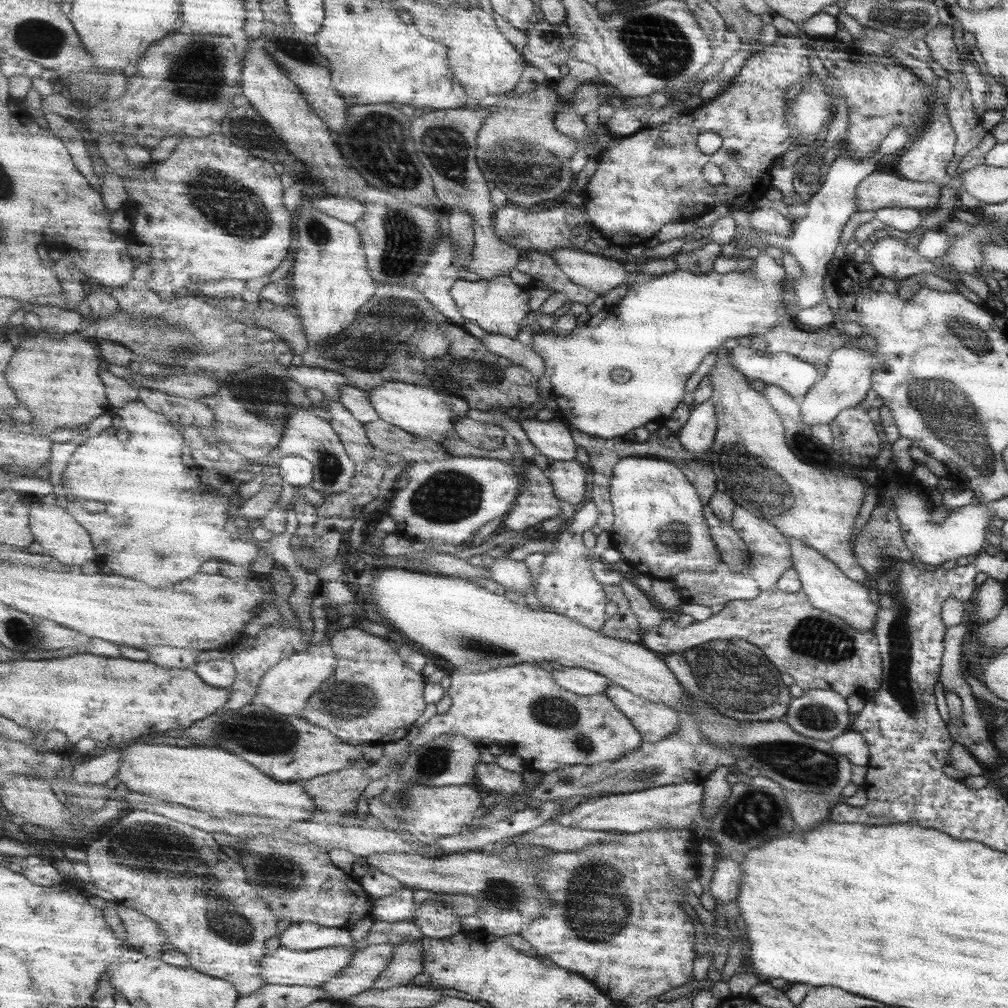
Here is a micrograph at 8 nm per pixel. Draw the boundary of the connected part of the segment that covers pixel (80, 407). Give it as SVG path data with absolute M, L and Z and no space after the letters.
M37 332L35 336L27 338L23 344L17 344L17 352L11 358L11 364L7 368L7 380L23 406L31 412L35 418L33 426L37 434L47 434L51 436L57 428L77 428L83 430L89 422L93 422L99 414L111 412L111 402L107 396L107 384L101 378L101 348L93 346L85 336L73 332L73 334L47 334L47 332Z

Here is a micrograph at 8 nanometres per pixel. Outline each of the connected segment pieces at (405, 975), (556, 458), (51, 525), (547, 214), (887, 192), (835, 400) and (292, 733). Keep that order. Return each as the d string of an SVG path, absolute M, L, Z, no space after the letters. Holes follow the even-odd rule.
M425 940L403 942L395 946L395 956L389 968L379 976L375 988L395 988L409 986L413 978L425 972Z
M537 418L521 420L523 430L527 432L531 444L547 456L551 462L573 462L577 458L577 442L567 424L563 420L541 422Z
M41 500L33 502L33 536L37 536L37 544L43 548L43 554L55 558L65 568L73 570L73 568L83 568L87 564L99 562L97 544L91 542L89 532L77 522L77 516L73 518L71 512L61 506L45 504Z
M567 202L565 206L559 206L559 208L551 208L551 210L545 210L545 212L527 212L527 208L521 208L521 206L513 206L513 204L507 204L505 208L497 210L497 218L495 218L495 228L497 228L497 234L513 244L515 248L519 248L521 252L525 250L539 250L539 252L545 252L549 254L551 250L559 248L559 246L565 246L565 248L573 248L573 240L577 238L573 234L573 226L569 226L569 220L567 216L571 218L571 214L567 212L567 206L571 206L575 210L575 206L571 202Z
M873 172L855 188L857 212L881 208L913 208L931 210L939 202L941 188L925 182L909 182L891 174Z
M847 342L847 346L843 346L839 350L833 350L833 354L829 356L825 374L819 376L819 380L803 396L795 396L795 402L797 402L799 414L801 414L801 422L809 428L813 428L817 424L829 426L829 422L841 410L865 406L871 400L873 370L875 370L875 356L871 352L859 352L859 348L855 348L851 342Z
M247 704L241 710L223 708L217 714L193 724L187 730L179 732L197 744L197 748L223 748L231 754L253 762L257 768L265 770L265 774L277 778L279 782L291 780L309 780L321 774L333 774L345 768L365 768L365 754L361 746L347 744L343 738L333 734L327 728L321 728L309 722L303 716L287 716L273 712L267 706ZM273 764L281 764L273 766ZM291 766L291 768L285 768Z

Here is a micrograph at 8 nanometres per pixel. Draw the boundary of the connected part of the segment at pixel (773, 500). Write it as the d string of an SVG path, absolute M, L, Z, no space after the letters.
M721 352L717 356L717 364L713 366L713 386L717 400L721 424L717 432L717 440L713 444L713 470L719 476L719 482L725 486L725 494L735 502L735 506L747 508L749 512L757 514L761 520L769 520L777 532L785 534L785 538L799 542L801 546L807 546L809 550L817 552L825 560L829 560L837 570L841 570L849 580L857 584L869 584L869 576L865 570L861 570L855 562L853 548L855 548L855 518L861 508L867 482L857 480L851 474L843 474L841 470L835 472L823 472L819 468L813 468L805 464L801 458L797 458L787 442L785 442L785 430L781 424L781 418L777 412L769 406L763 394L753 390L749 382L729 366L727 352Z

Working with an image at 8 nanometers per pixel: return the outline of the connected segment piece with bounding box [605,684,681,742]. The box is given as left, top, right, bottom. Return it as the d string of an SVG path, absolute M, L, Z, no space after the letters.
M609 684L605 696L629 716L635 728L641 730L645 742L661 742L679 730L681 714L665 702L655 704L653 700L637 696L619 684Z

